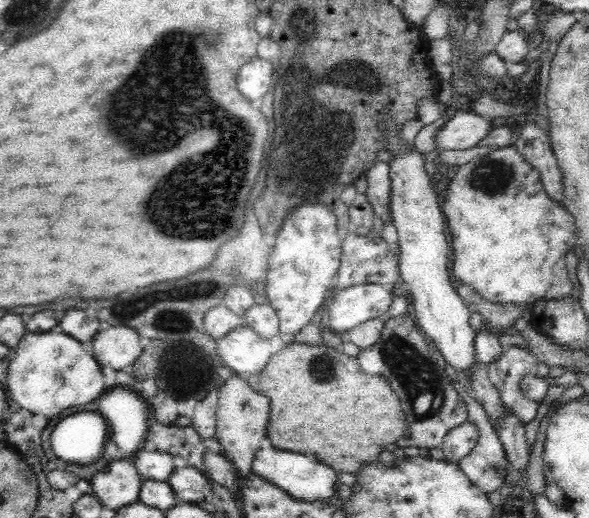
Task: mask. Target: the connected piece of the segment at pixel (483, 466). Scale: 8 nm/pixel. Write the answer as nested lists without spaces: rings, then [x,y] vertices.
[[[465,381],[453,384],[462,401],[466,404],[468,410],[468,420],[472,421],[479,428],[479,441],[477,445],[462,459],[460,460],[460,468],[467,475],[467,478],[476,486],[479,487],[485,494],[498,494],[500,489],[508,481],[509,472],[511,472],[511,462],[507,458],[507,452],[503,448],[501,440],[492,428],[485,409],[471,397],[469,389],[470,386]]]

